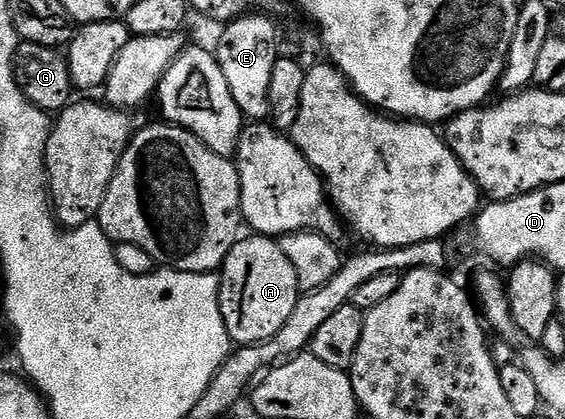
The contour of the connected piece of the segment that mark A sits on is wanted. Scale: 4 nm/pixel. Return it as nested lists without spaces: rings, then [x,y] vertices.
[[[250,234],[247,237],[247,240],[246,237],[239,239],[223,262],[218,285],[220,314],[224,318],[224,326],[231,341],[238,346],[262,344],[265,340],[272,339],[282,329],[284,322],[292,318],[300,295],[296,270],[292,270],[292,262],[288,262],[281,243],[277,239],[257,234]]]

